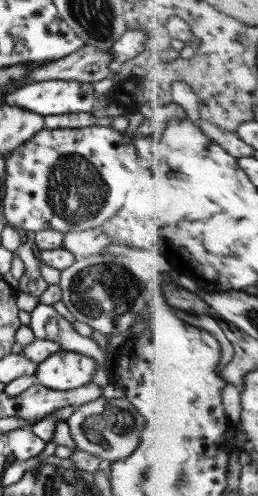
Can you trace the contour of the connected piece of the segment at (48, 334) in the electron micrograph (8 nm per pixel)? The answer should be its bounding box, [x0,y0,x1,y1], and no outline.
[28,303,108,388]

